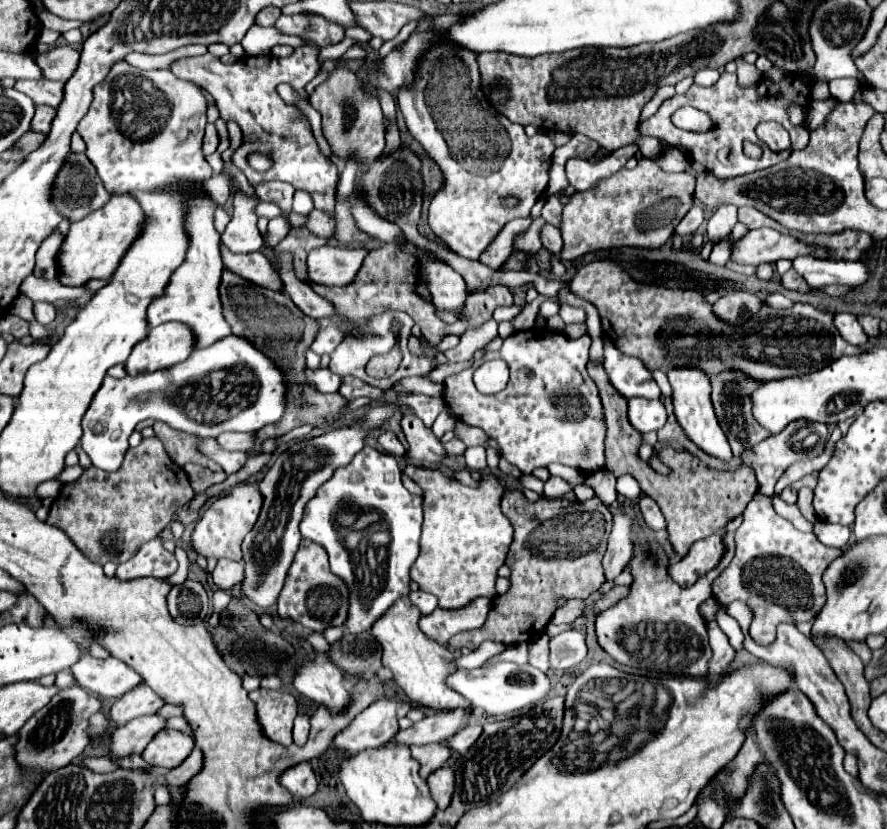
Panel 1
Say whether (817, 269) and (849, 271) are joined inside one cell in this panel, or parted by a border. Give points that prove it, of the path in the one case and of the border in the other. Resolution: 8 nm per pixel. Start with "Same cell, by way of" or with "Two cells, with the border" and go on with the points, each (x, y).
Same cell, by way of (833, 269)

